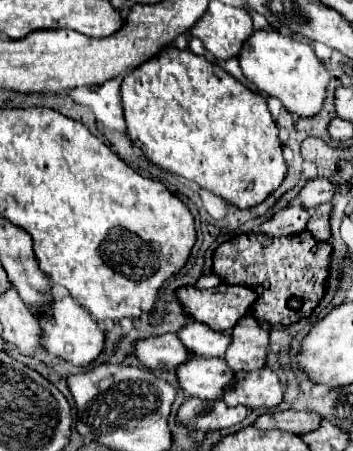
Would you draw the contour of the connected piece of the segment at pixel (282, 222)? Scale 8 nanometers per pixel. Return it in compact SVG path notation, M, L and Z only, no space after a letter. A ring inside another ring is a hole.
M300 201L288 205L286 209L278 211L272 219L262 223L262 233L272 235L272 237L282 237L282 235L296 235L306 229L308 219L312 217L310 209L304 209Z

